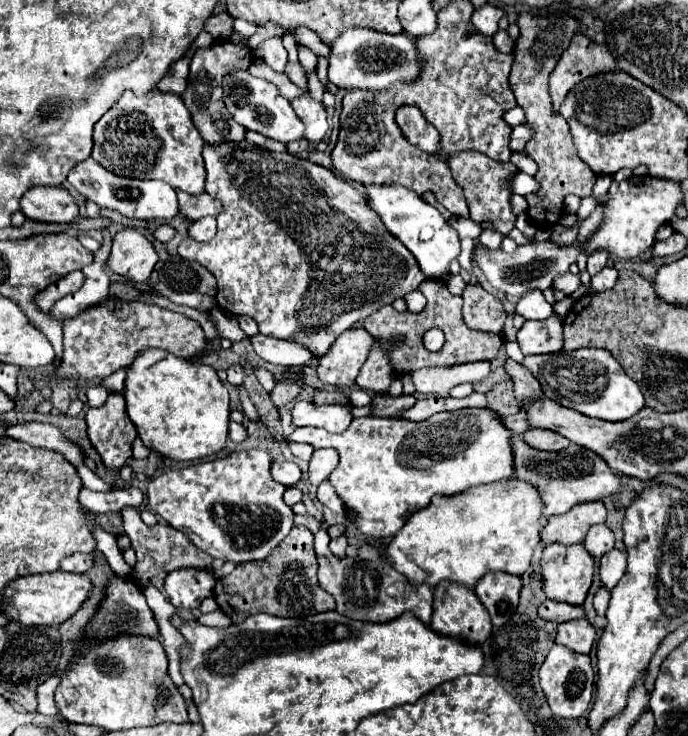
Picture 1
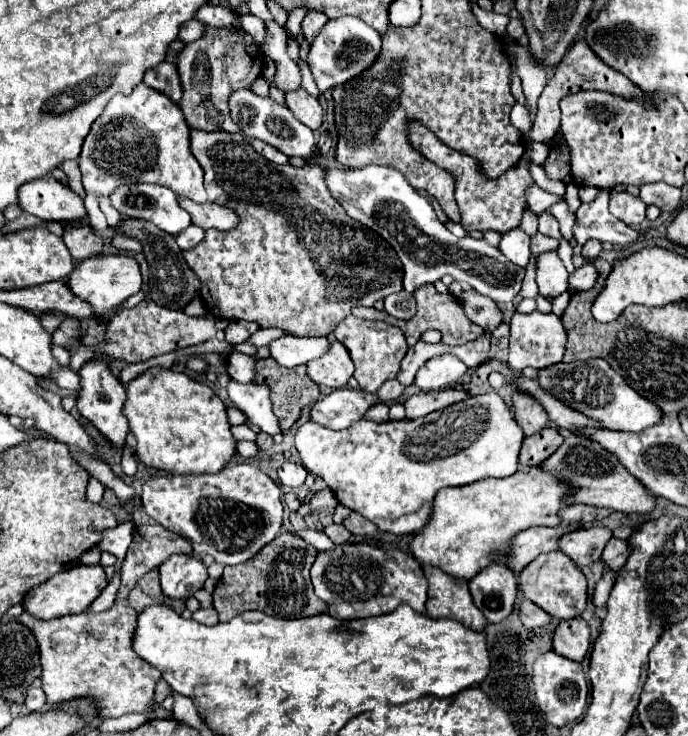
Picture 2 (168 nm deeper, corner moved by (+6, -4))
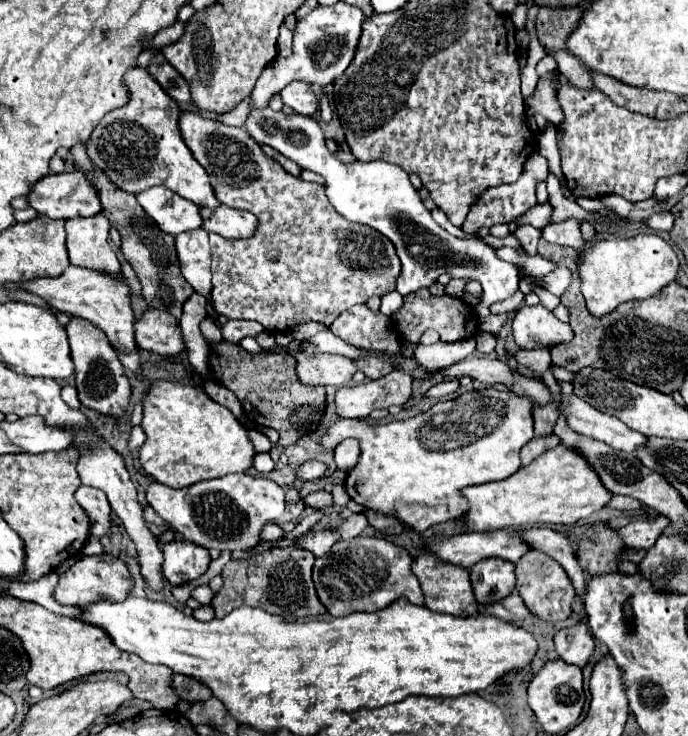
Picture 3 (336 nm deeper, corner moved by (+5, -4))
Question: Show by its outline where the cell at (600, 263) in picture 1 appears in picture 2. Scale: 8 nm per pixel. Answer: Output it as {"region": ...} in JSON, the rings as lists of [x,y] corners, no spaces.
{"region":[[[587,240],[585,244],[583,244],[583,258],[587,258],[587,260],[595,260],[597,256],[599,256],[599,252],[601,252],[601,242],[599,240]]]}

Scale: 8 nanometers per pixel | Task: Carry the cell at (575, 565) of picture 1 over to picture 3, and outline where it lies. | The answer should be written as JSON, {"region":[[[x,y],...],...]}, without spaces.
{"region":[[[528,552],[524,554],[518,562],[516,562],[516,590],[522,596],[524,604],[532,610],[532,614],[536,614],[542,620],[566,620],[572,614],[572,604],[576,600],[576,590],[568,578],[568,574],[564,572],[564,568],[550,558],[548,554],[542,552]]]}

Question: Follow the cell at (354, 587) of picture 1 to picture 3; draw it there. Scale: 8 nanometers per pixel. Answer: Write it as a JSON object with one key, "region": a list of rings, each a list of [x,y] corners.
{"region":[[[354,538],[352,542],[336,542],[332,550],[314,562],[314,586],[320,602],[332,616],[352,612],[376,612],[398,598],[408,598],[412,604],[424,604],[424,592],[412,572],[412,556],[406,548],[384,538]]]}

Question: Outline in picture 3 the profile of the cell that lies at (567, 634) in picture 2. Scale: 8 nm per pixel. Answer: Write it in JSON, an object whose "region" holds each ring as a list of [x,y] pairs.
{"region":[[[574,624],[570,628],[562,628],[556,636],[554,636],[554,646],[558,656],[568,662],[568,664],[576,664],[580,668],[584,668],[594,652],[594,638],[590,636],[586,624]]]}

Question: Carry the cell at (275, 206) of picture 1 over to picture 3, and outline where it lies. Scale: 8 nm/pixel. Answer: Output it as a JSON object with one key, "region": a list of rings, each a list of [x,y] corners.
{"region":[[[198,112],[180,114],[180,132],[198,164],[208,172],[216,198],[230,206],[248,210],[258,218],[252,238],[226,240],[210,234],[212,248],[212,302],[214,310],[234,320],[256,320],[266,332],[290,330],[300,322],[320,322],[330,326],[344,310],[368,302],[370,296],[384,296],[396,288],[400,258],[394,244],[380,232],[344,220],[324,194],[324,186],[306,182],[288,174],[276,160],[268,158],[244,128],[232,128],[218,120],[196,116]]]}

